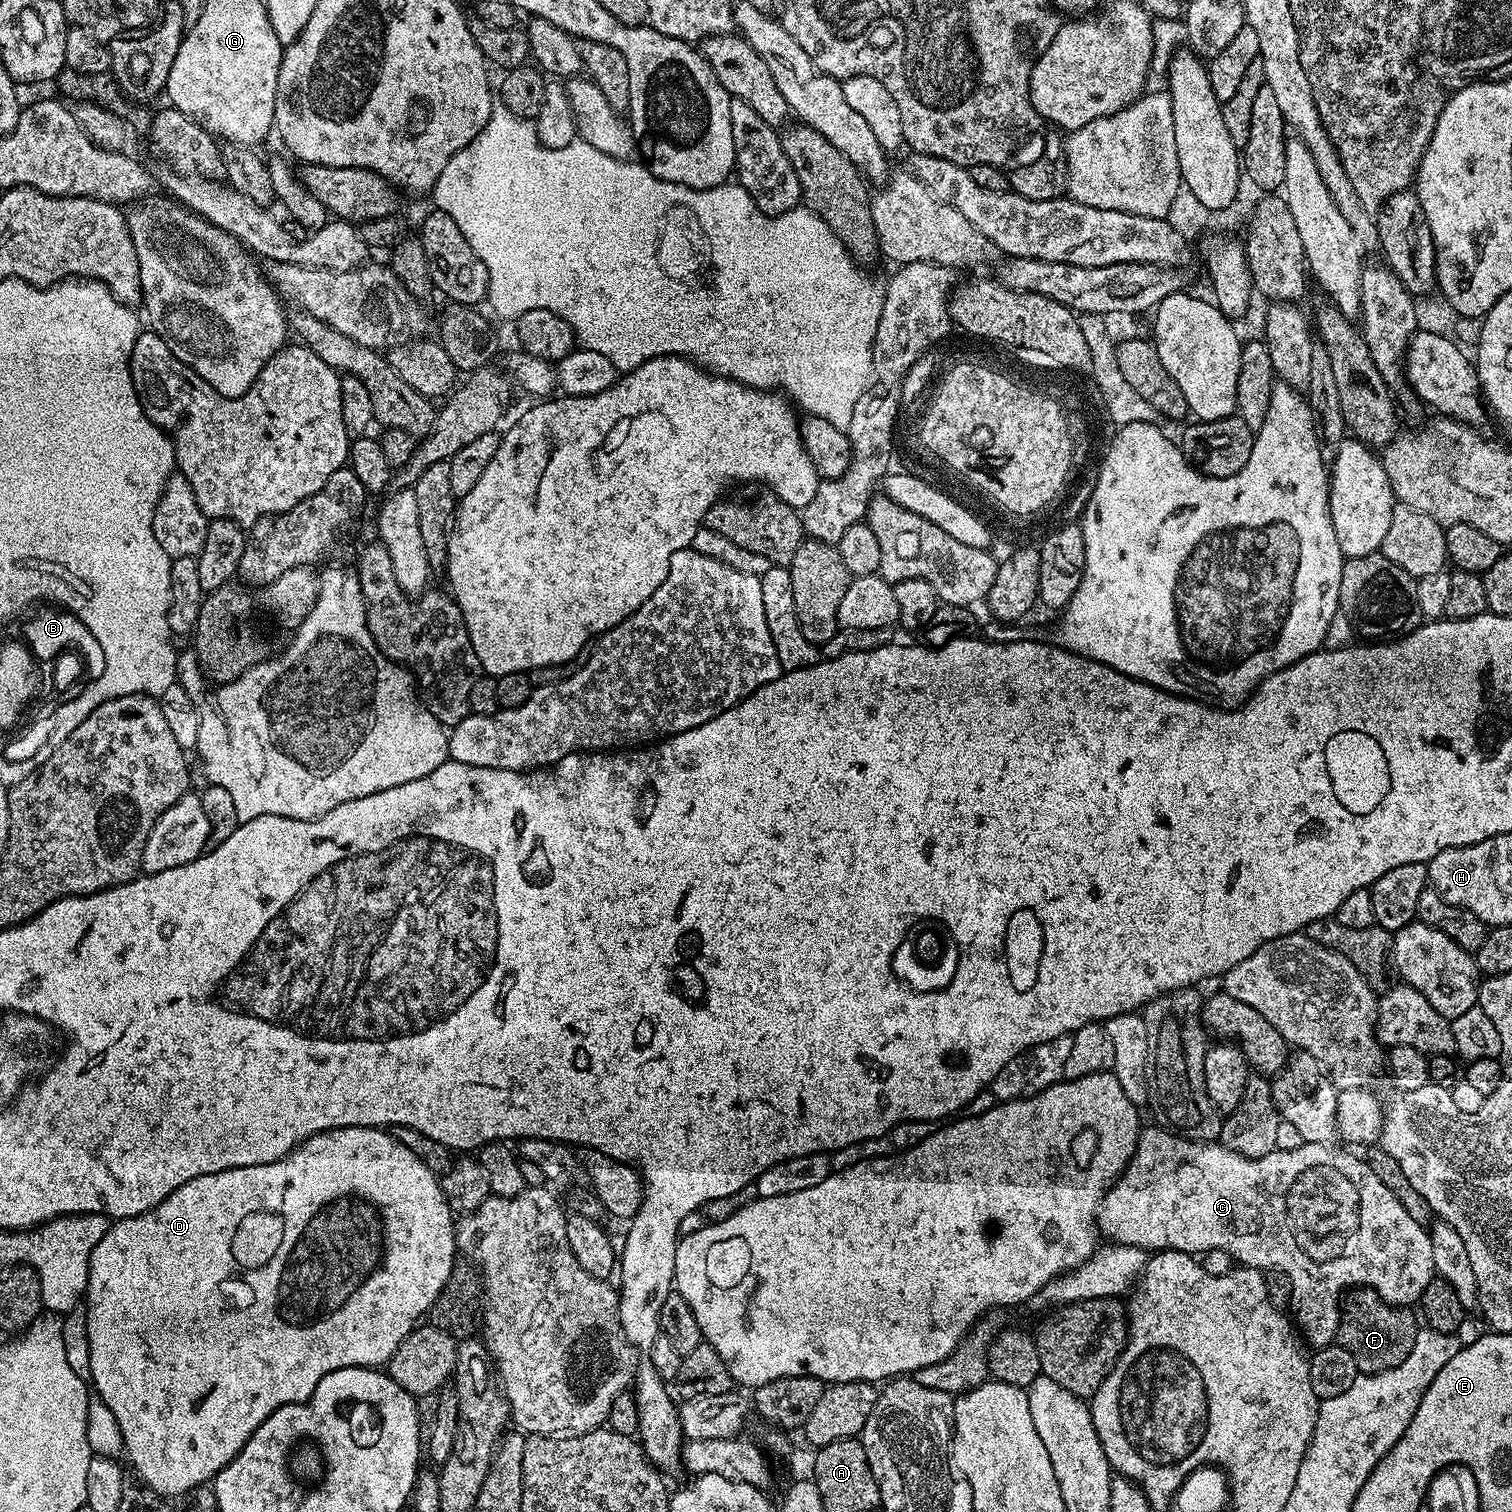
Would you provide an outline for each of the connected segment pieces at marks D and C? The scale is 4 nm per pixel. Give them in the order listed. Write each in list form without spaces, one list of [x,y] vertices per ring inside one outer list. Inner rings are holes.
[[[362,1126],[331,1128],[328,1132],[320,1132],[316,1136],[311,1136],[309,1140],[305,1140],[304,1143],[296,1145],[287,1156],[283,1156],[280,1160],[275,1160],[269,1164],[242,1166],[241,1168],[231,1168],[230,1170],[199,1176],[182,1186],[178,1186],[178,1190],[174,1190],[165,1200],[158,1202],[158,1206],[154,1206],[146,1214],[138,1214],[125,1220],[109,1223],[106,1234],[102,1234],[102,1242],[98,1242],[98,1246],[94,1246],[94,1254],[90,1254],[86,1307],[88,1310],[91,1387],[98,1399],[106,1402],[106,1406],[110,1406],[110,1414],[114,1414],[114,1419],[118,1422],[118,1430],[122,1430],[124,1452],[126,1456],[132,1459],[132,1464],[136,1467],[134,1469],[135,1475],[150,1485],[159,1496],[165,1498],[173,1498],[172,1496],[187,1497],[195,1488],[207,1485],[215,1480],[221,1470],[242,1450],[242,1446],[246,1446],[246,1442],[254,1434],[254,1430],[258,1430],[258,1426],[262,1426],[262,1422],[266,1422],[266,1418],[270,1418],[270,1414],[274,1414],[274,1410],[278,1410],[287,1404],[300,1404],[303,1400],[311,1398],[312,1391],[318,1386],[318,1382],[322,1382],[322,1378],[328,1372],[342,1370],[343,1368],[379,1369],[381,1366],[387,1365],[388,1360],[394,1354],[394,1350],[398,1350],[400,1343],[412,1333],[413,1328],[421,1323],[422,1317],[420,1315],[423,1312],[425,1315],[431,1311],[432,1304],[440,1296],[445,1285],[448,1284],[448,1279],[452,1276],[452,1269],[456,1267],[457,1263],[454,1213],[451,1206],[446,1202],[437,1173],[428,1169],[422,1162],[422,1158],[418,1158],[418,1154],[406,1150],[406,1146],[402,1146],[402,1142],[398,1142],[391,1131],[383,1128],[363,1128]]]
[[[1163,1126],[1145,1127],[1141,1131],[1138,1142],[1136,1143],[1136,1153],[1129,1160],[1124,1171],[1112,1184],[1105,1196],[1100,1200],[1100,1205],[1096,1211],[1096,1227],[1101,1237],[1105,1236],[1105,1241],[1114,1244],[1125,1244],[1134,1248],[1142,1248],[1149,1254],[1155,1254],[1161,1250],[1171,1250],[1173,1252],[1186,1252],[1189,1254],[1203,1254],[1212,1250],[1224,1250],[1232,1256],[1237,1265],[1261,1270],[1275,1270],[1284,1272],[1292,1283],[1292,1299],[1290,1308],[1296,1311],[1294,1324],[1298,1329],[1305,1345],[1313,1349],[1325,1348],[1331,1345],[1336,1339],[1336,1331],[1340,1325],[1340,1309],[1342,1307],[1342,1293],[1357,1286],[1361,1288],[1373,1288],[1384,1299],[1387,1304],[1398,1304],[1401,1306],[1412,1306],[1419,1301],[1422,1290],[1430,1286],[1430,1282],[1436,1276],[1434,1266],[1434,1252],[1430,1246],[1428,1228],[1414,1222],[1410,1214],[1406,1214],[1406,1206],[1370,1170],[1367,1159],[1351,1156],[1343,1147],[1332,1148],[1328,1144],[1303,1144],[1298,1146],[1298,1150],[1286,1150],[1285,1152],[1274,1151],[1266,1154],[1257,1160],[1251,1160],[1238,1154],[1230,1152],[1219,1142],[1201,1142],[1198,1140],[1187,1140],[1184,1136],[1177,1136],[1175,1132]],[[1295,1186],[1296,1208],[1300,1208],[1300,1220],[1296,1220],[1296,1240],[1292,1236],[1264,1236],[1264,1228],[1268,1228],[1268,1220],[1276,1220],[1276,1208],[1272,1208],[1272,1200],[1276,1200],[1276,1192],[1288,1192],[1288,1189]]]

